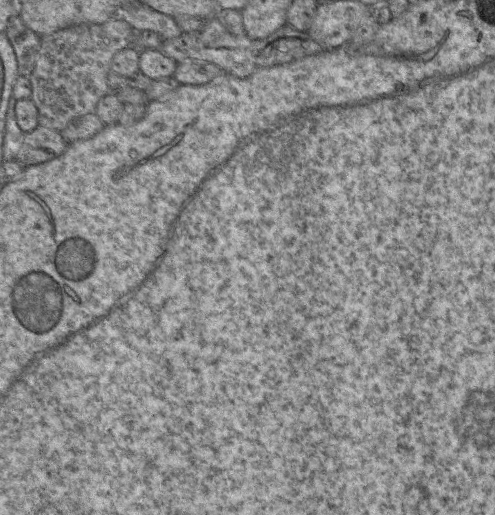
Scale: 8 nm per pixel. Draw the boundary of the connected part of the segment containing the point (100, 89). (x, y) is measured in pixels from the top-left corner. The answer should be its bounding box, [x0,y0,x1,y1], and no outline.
[29,16,135,132]

